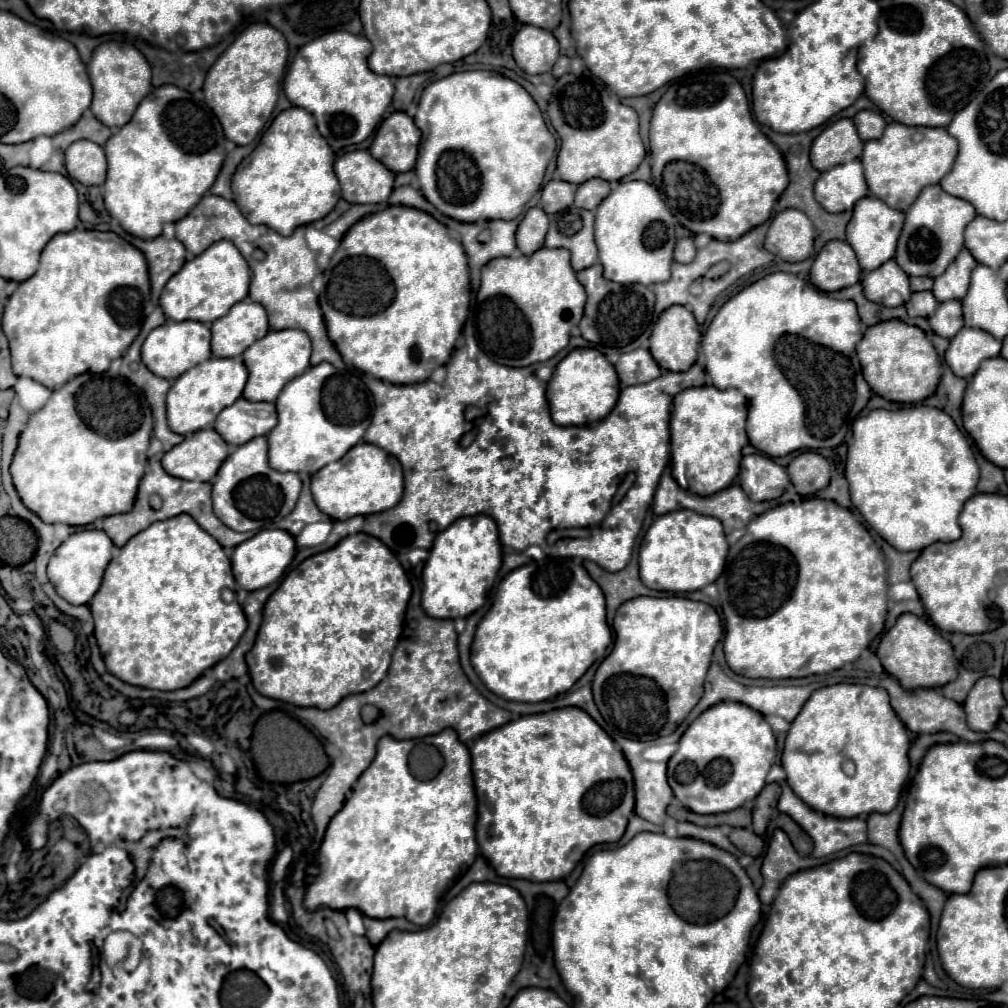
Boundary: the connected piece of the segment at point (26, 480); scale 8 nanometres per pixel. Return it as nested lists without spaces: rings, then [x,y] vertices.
[[[120,358],[111,360],[105,372],[80,374],[53,390],[49,402],[29,418],[27,428],[19,436],[19,448],[11,464],[13,484],[23,504],[47,524],[63,522],[69,526],[85,526],[97,518],[125,514],[135,504],[139,480],[145,474],[153,418],[143,408],[135,388],[123,377],[117,378],[120,376],[115,372],[118,361]]]

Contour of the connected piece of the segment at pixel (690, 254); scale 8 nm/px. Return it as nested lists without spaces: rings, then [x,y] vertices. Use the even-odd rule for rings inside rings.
[[[681,238],[677,242],[677,248],[675,248],[675,262],[681,262],[681,264],[687,264],[687,262],[693,262],[697,254],[697,248],[693,244],[693,238]]]

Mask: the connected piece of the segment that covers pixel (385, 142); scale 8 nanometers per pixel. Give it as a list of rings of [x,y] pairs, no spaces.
[[[393,112],[385,118],[371,144],[371,154],[377,156],[391,172],[409,172],[415,166],[421,130],[405,112]]]

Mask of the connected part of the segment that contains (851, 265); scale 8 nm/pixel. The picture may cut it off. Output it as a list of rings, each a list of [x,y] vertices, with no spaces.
[[[831,240],[817,254],[811,266],[811,284],[823,292],[835,292],[857,284],[861,268],[857,264],[853,248],[847,242]]]

